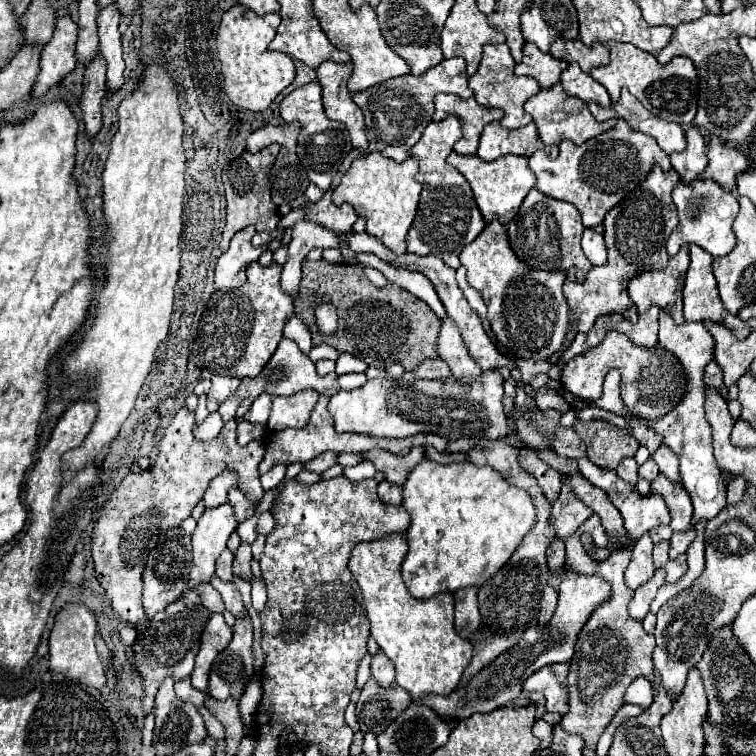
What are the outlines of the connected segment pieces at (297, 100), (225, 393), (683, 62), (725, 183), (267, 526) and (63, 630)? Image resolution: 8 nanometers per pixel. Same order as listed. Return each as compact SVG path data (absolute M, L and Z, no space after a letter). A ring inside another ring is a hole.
M310 82L298 90L294 90L292 94L288 94L282 104L280 104L280 116L284 122L292 122L298 120L302 124L300 128L300 136L298 136L298 158L306 170L306 176L310 178L310 182L314 182L320 190L328 190L342 160L348 156L348 152L352 150L350 144L350 136L344 124L340 122L332 122L328 120L328 116L324 114L322 108L322 98L320 98L320 84L318 82Z
M212 376L212 388L208 392L208 400L214 402L224 402L226 398L234 396L240 386L238 378L228 378L228 376Z
M610 42L610 64L604 68L592 70L592 78L598 80L610 94L612 104L618 102L622 88L626 88L632 96L636 96L650 114L656 118L668 120L668 122L678 122L682 126L690 126L694 114L696 114L696 94L690 92L686 82L696 82L696 68L690 58L674 58L666 66L662 66L656 56L642 52L634 44L620 44L620 42Z
M718 142L708 146L708 166L698 178L720 182L722 188L736 194L736 176L746 170L748 170L748 160L738 150Z
M264 512L264 514L260 514L260 518L258 518L258 524L256 524L256 532L258 534L268 534L270 530L272 530L272 526L274 526L274 520L272 520L272 514L268 514L268 512Z
M82 602L66 604L62 610L64 612L56 614L56 622L50 632L50 670L60 672L72 680L78 680L82 682L82 686L102 688L106 682L106 670L102 658L96 652L94 638L98 628L96 628L94 612Z

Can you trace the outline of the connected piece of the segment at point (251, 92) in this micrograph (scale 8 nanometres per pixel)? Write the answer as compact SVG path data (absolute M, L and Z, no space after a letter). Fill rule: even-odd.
M236 4L222 16L216 34L218 58L222 64L222 88L228 98L246 110L260 112L266 110L274 98L290 86L294 80L294 62L284 52L268 52L270 40L276 36L276 28L280 24L280 14L264 14L258 16L250 8Z

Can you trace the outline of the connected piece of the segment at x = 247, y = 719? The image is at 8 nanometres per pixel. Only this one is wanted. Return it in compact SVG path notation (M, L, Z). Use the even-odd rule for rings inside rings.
M254 678L254 680L246 686L242 698L238 700L246 728L248 728L248 726L252 724L252 720L254 720L254 714L256 714L256 708L258 708L260 698L262 698L262 686L260 686L260 682Z

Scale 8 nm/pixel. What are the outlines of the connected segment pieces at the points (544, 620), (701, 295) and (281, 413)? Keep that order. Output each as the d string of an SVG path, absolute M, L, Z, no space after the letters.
M546 586L544 592L542 592L542 602L540 602L537 620L539 626L544 626L544 624L547 624L550 618L554 616L556 604L558 604L558 592L556 592L552 586Z
M690 246L690 266L688 266L688 274L686 274L686 282L684 282L684 290L682 290L682 296L684 296L684 318L686 320L698 320L698 322L712 320L712 322L724 324L740 340L744 340L750 334L750 326L740 316L730 314L722 306L722 300L720 300L718 288L716 288L716 280L712 276L712 260L714 258L706 250L702 250L700 246Z
M302 390L290 398L284 398L284 396L272 398L272 412L266 426L270 430L302 428L308 422L318 396L320 394L316 390Z

